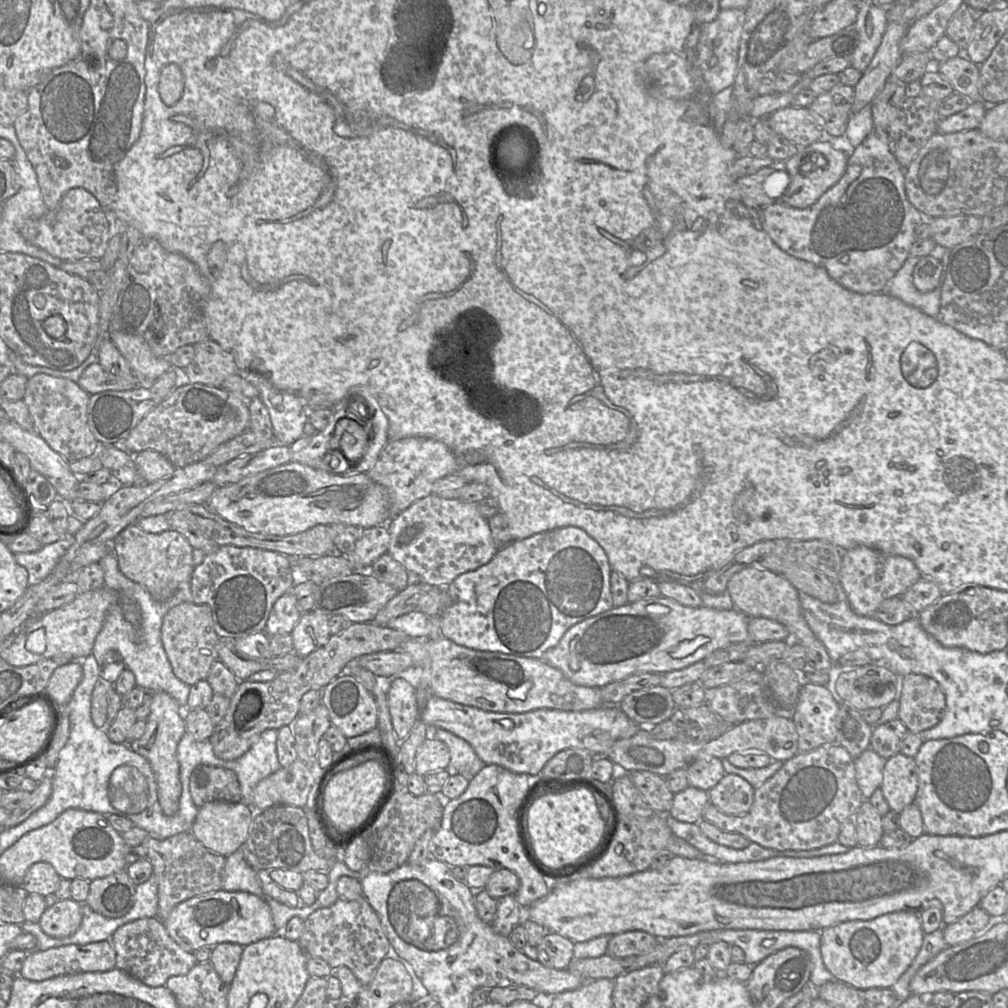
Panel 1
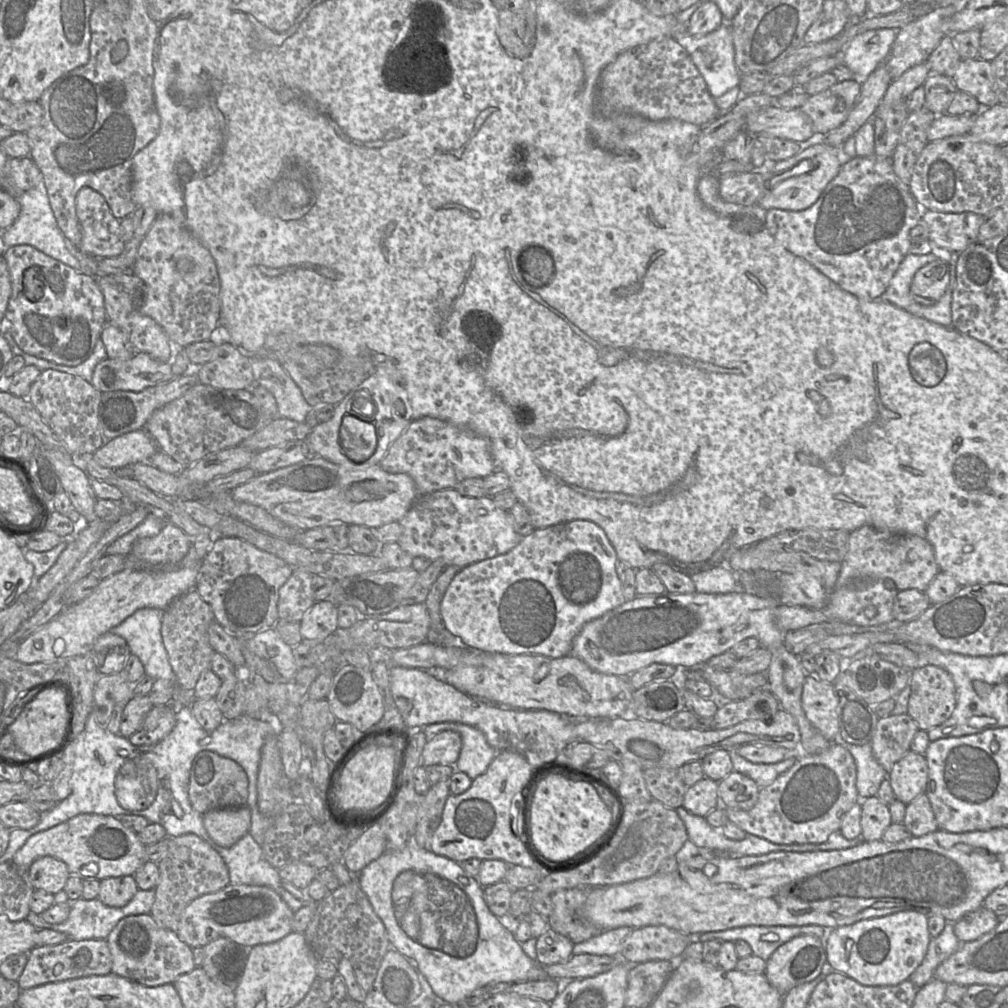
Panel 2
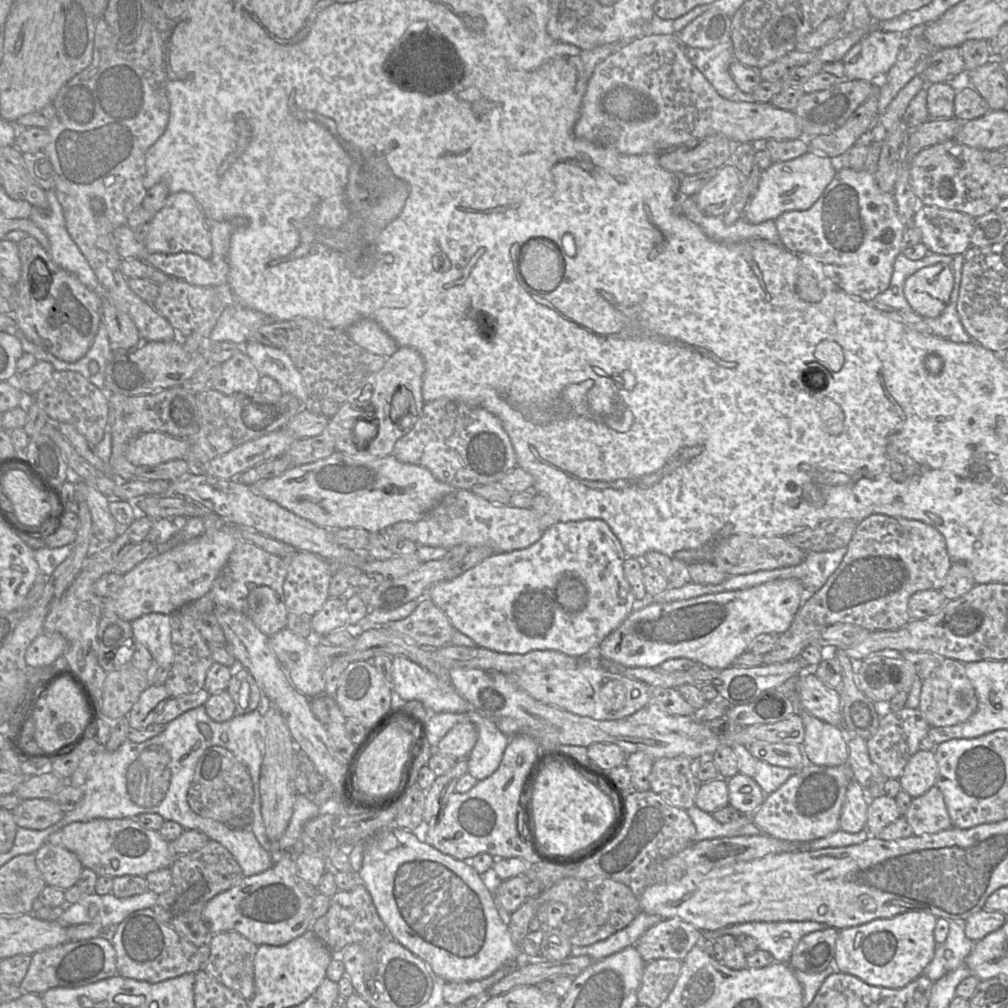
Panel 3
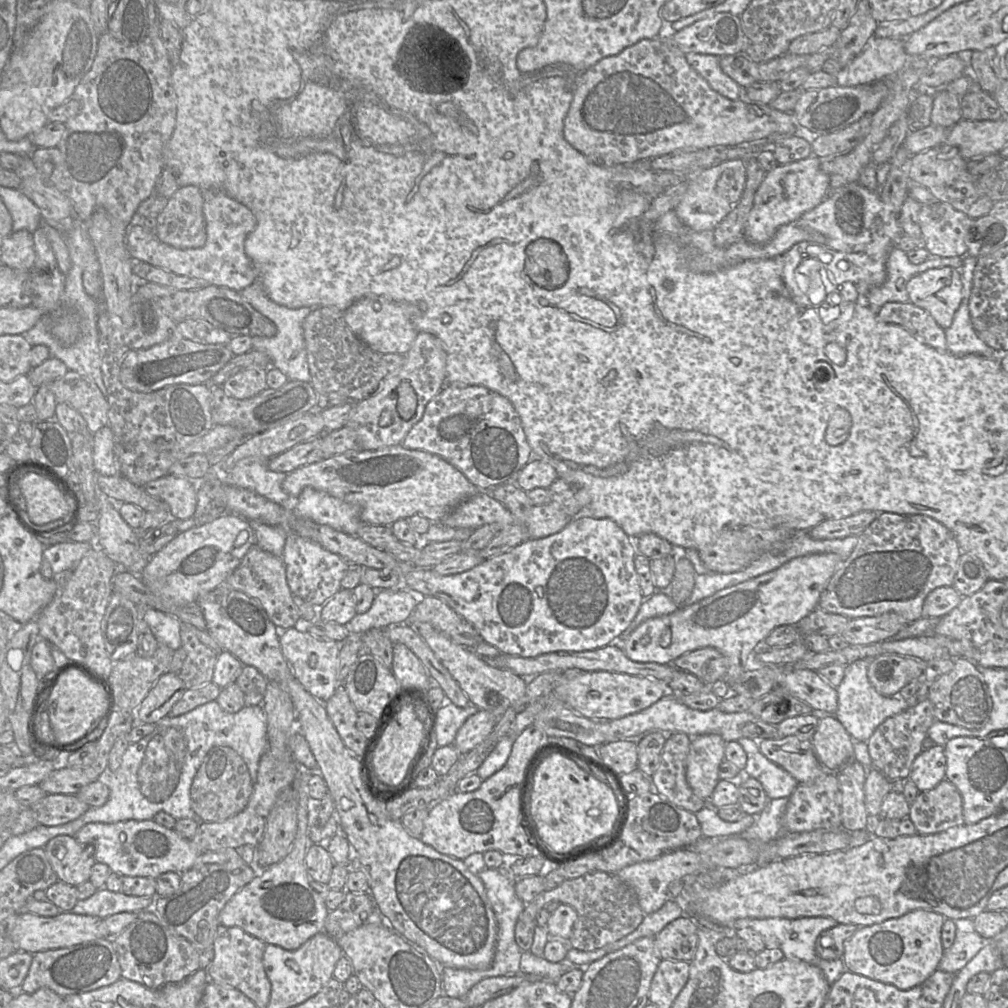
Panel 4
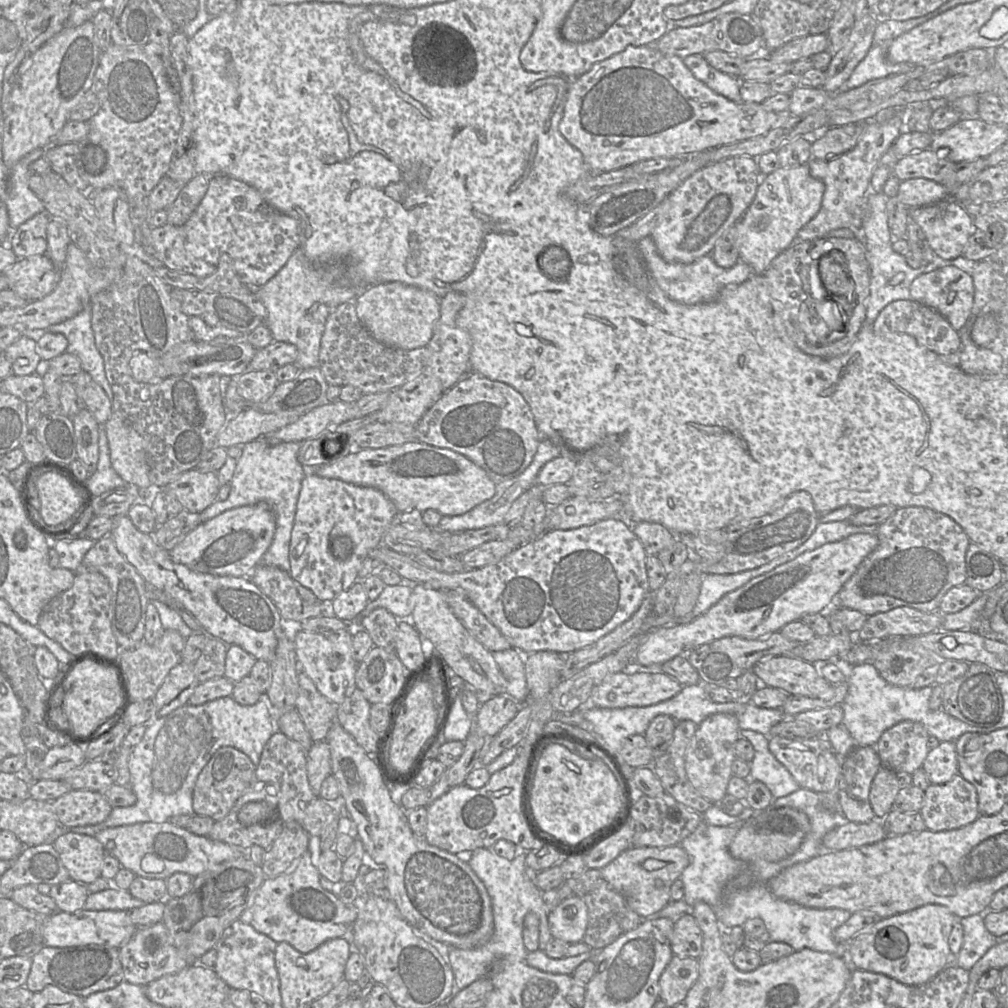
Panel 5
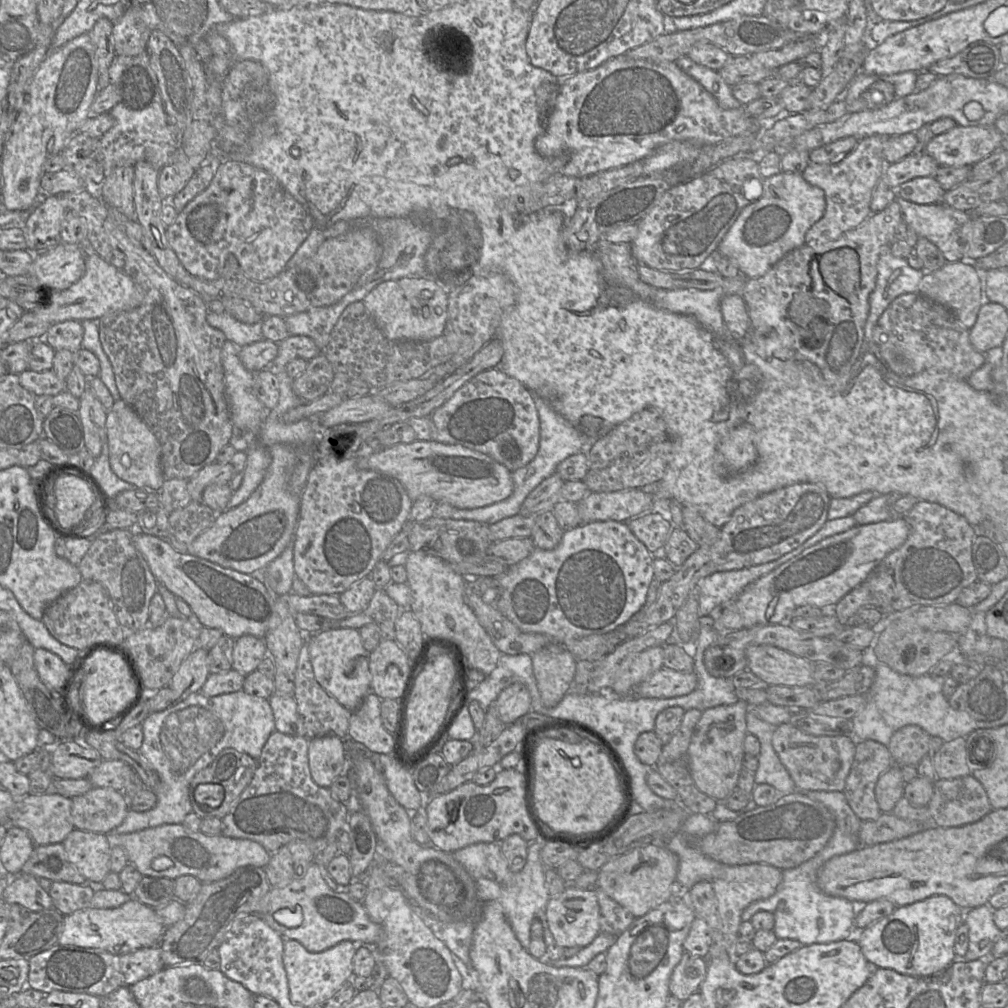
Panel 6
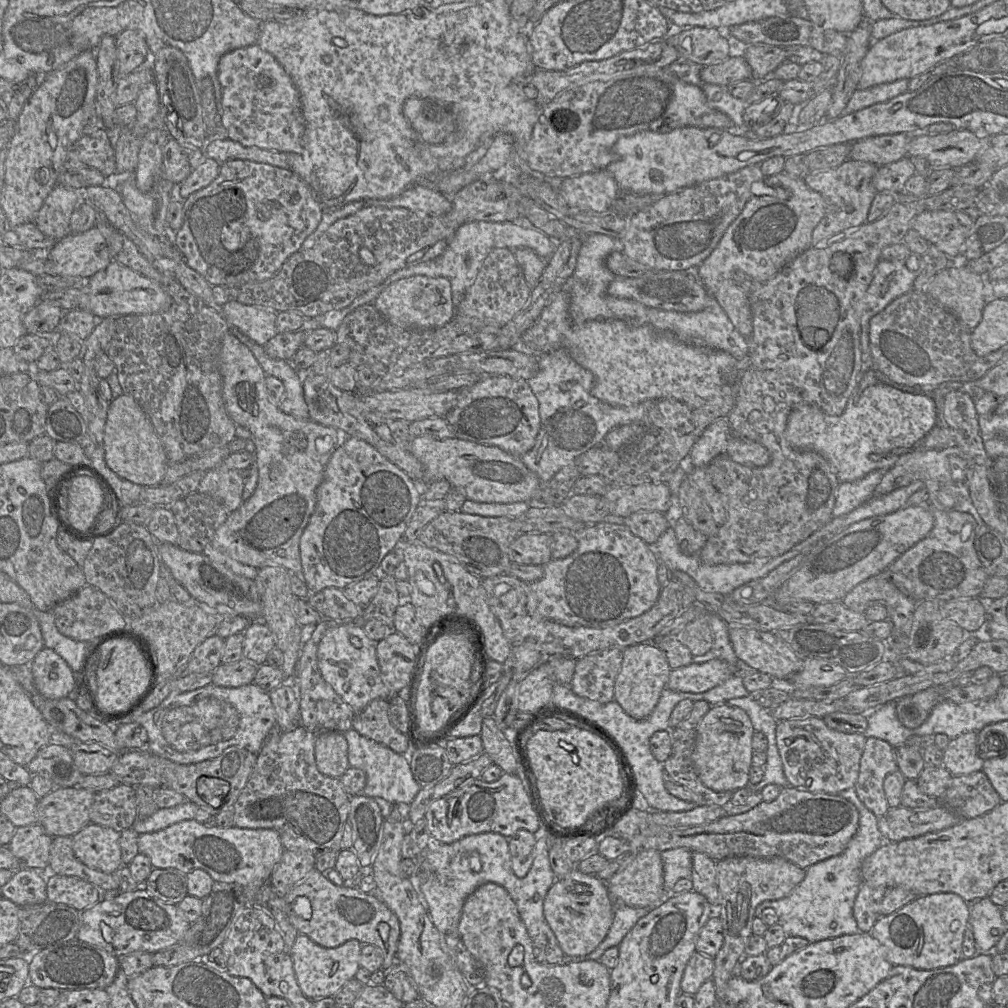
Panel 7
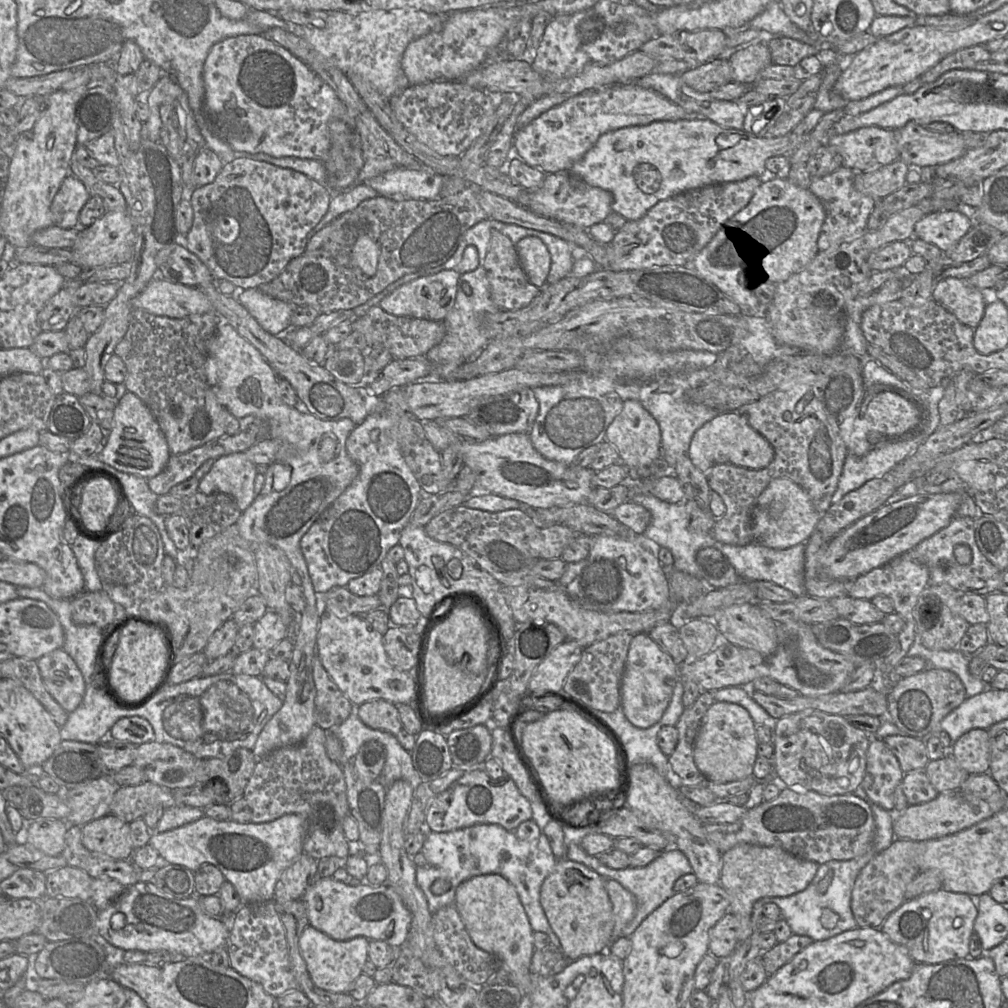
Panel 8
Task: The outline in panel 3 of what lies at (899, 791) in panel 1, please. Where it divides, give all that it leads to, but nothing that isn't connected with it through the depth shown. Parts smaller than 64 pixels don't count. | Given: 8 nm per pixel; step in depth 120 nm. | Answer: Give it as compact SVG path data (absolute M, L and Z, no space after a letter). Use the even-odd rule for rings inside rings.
M918 750L898 778L901 789L916 798L936 785L938 764L934 751Z

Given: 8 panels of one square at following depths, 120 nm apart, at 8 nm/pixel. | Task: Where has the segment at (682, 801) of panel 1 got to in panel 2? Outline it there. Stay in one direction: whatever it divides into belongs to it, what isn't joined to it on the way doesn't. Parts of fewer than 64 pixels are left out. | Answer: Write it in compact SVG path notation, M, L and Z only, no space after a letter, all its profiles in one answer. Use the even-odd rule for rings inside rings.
M703 778L688 788L684 796L683 808L696 816L707 816L720 805L717 790L717 781Z

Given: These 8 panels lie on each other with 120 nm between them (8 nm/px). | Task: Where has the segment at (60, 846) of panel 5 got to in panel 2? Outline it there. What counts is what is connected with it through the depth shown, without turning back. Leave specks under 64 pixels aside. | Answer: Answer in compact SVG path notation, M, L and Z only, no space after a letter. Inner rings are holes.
M43 856L30 865L28 875L35 890L44 890L54 895L63 890L71 874L63 861Z

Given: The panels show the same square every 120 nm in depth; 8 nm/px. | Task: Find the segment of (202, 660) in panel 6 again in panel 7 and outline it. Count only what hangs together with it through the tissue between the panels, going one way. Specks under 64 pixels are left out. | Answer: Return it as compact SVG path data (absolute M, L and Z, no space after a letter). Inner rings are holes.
M216 634L207 637L193 651L185 667L185 674L213 673L221 665L225 640Z

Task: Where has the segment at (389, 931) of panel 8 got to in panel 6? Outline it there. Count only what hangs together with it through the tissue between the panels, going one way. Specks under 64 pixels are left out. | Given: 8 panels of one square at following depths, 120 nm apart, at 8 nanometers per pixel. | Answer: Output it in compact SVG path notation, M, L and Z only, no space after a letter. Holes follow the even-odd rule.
M312 863L305 875L285 887L272 888L267 895L267 910L261 916L263 920L285 940L298 941L307 951L317 953L331 948L343 940L360 941L368 948L373 955L375 965L368 978L372 981L370 989L379 989L381 984L388 977L388 970L384 959L376 948L381 927L373 923L362 902L353 899L347 893L333 891L321 876L319 866Z

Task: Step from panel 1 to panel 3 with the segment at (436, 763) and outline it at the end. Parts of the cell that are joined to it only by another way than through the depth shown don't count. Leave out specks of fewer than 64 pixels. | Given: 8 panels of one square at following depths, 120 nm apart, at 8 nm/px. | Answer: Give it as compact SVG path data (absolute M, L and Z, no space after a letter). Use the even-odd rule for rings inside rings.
M471 722L453 726L440 740L435 752L453 757L455 760L467 758L478 739L478 730Z

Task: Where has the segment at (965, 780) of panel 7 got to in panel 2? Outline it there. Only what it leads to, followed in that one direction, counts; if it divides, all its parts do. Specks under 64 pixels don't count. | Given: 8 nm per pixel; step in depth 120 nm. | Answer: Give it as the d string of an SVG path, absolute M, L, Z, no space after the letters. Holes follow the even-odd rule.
M925 793L906 805L905 817L902 823L915 837L923 836L939 829Z

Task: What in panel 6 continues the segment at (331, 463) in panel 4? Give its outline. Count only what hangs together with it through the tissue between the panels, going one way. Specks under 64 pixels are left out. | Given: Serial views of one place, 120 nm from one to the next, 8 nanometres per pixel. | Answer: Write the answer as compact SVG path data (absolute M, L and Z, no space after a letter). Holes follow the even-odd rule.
M434 440L399 443L381 448L357 459L360 469L391 476L404 486L414 502L422 495L446 502L458 509L488 506L508 498L514 489L512 472L481 452L462 445Z

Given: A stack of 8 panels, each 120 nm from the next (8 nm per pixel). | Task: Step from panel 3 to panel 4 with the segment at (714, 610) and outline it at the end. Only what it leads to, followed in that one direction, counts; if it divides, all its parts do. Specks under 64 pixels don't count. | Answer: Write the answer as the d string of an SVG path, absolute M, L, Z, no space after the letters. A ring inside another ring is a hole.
M836 553L793 558L776 570L720 590L692 605L679 606L671 614L645 620L620 646L633 661L659 664L672 664L683 654L714 647L728 661L728 671L721 680L731 686L752 667L754 653L775 628L796 625L818 608L821 593L843 561Z

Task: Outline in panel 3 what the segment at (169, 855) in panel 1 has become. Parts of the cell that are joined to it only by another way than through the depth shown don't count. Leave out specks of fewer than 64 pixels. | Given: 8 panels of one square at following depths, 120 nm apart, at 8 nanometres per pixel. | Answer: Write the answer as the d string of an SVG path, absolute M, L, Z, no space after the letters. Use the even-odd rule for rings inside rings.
M209 840L199 850L176 856L170 866L171 886L157 896L152 910L168 927L197 948L207 944L212 935L203 921L205 905L216 895L236 886L244 878L234 856L220 843Z

